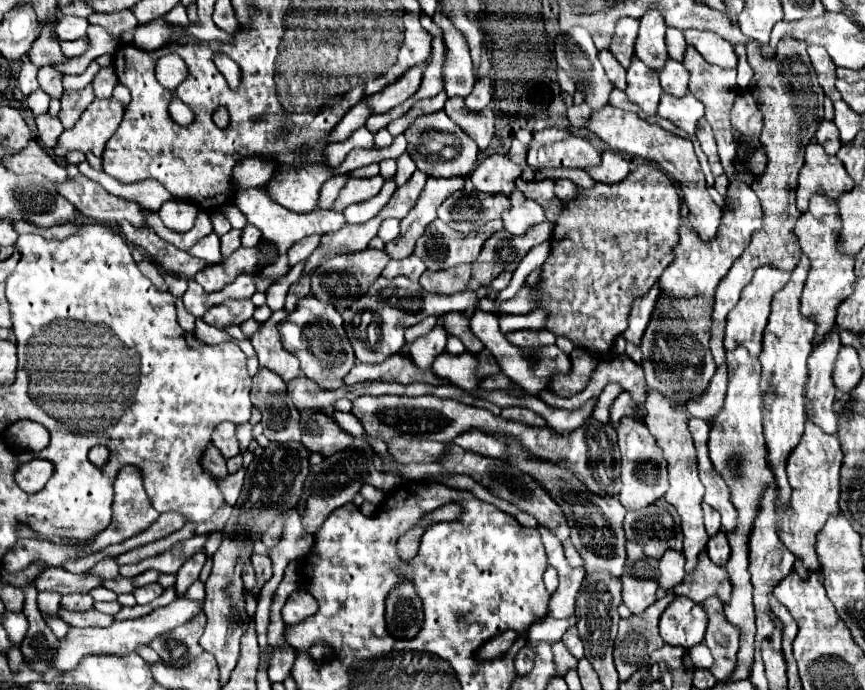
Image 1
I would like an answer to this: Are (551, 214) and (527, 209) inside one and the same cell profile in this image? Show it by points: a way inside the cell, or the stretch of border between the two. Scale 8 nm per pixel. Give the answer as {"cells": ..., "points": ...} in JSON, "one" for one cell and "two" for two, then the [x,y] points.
{"cells":"two","points":[[515,189],[520,190],[529,200],[534,200],[535,202],[540,203],[542,205],[542,208],[545,210],[545,216],[547,218],[547,221]]}

